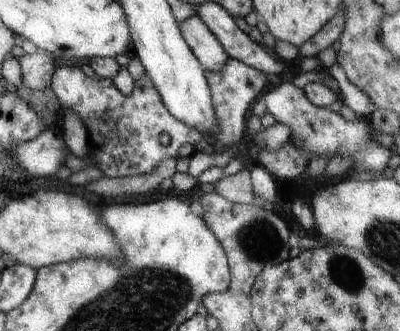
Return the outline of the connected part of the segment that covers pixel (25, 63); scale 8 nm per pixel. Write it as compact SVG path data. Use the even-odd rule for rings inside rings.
M37 49L33 54L18 58L21 69L21 84L31 90L43 90L50 86L50 80L56 65L54 57L44 50Z

